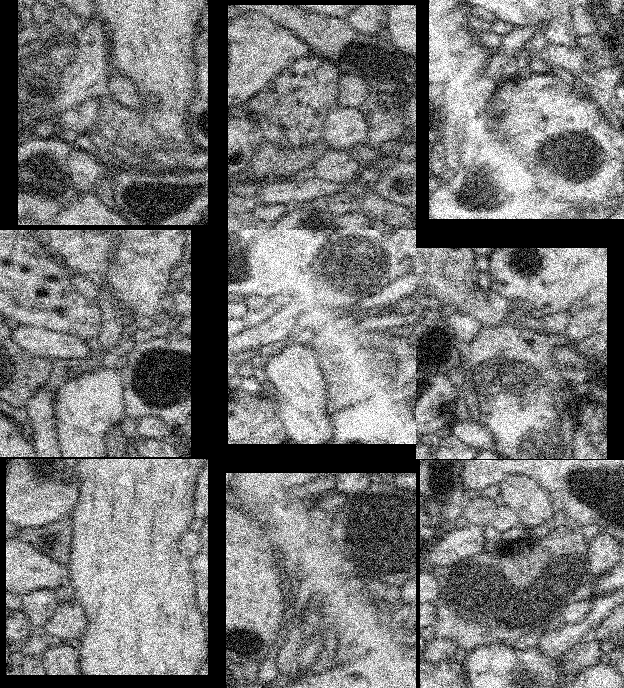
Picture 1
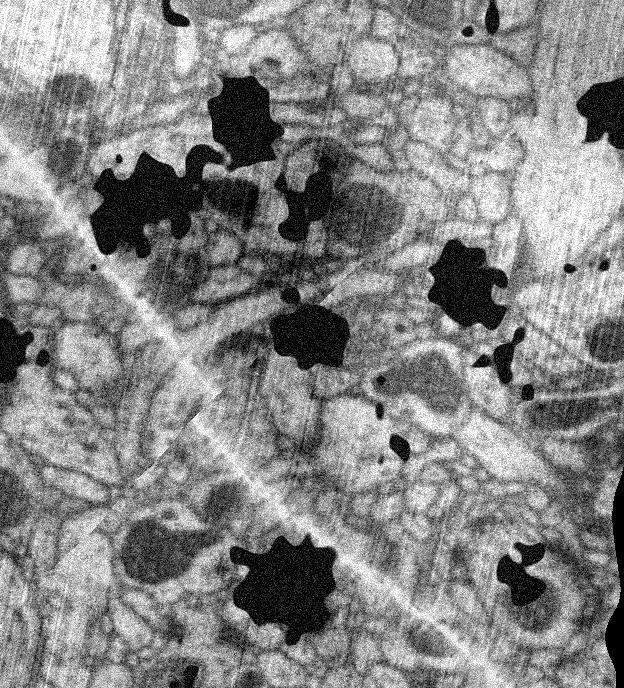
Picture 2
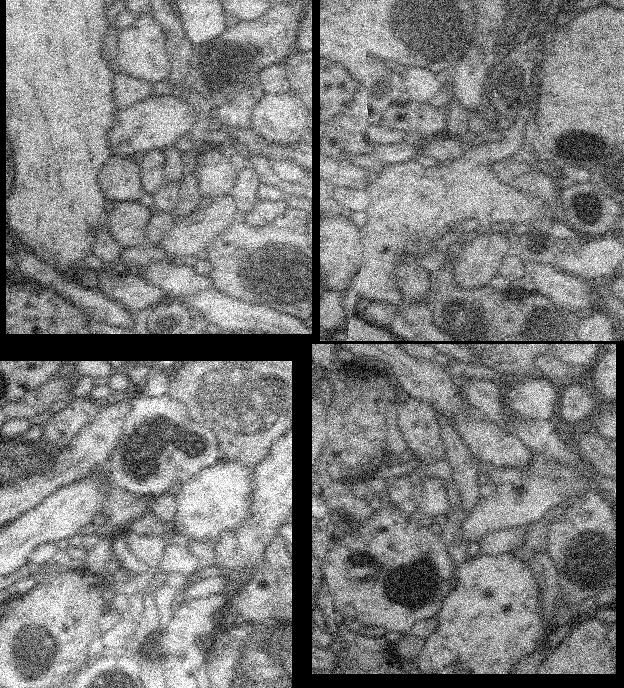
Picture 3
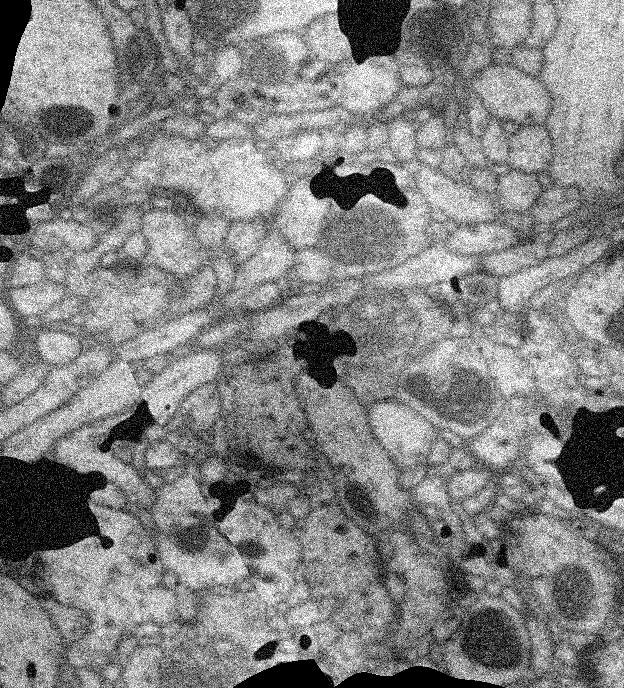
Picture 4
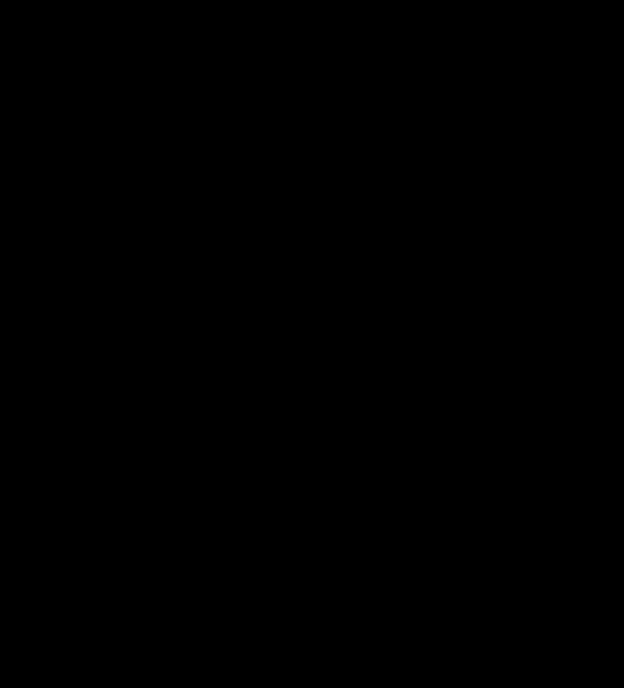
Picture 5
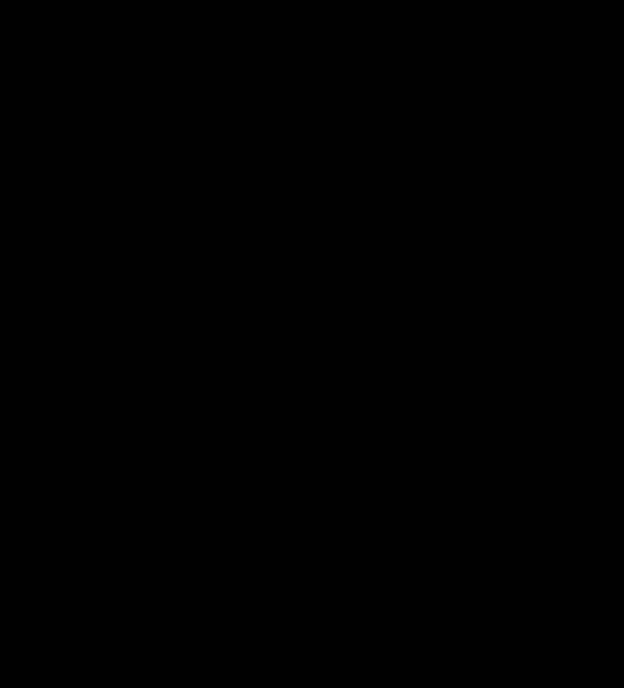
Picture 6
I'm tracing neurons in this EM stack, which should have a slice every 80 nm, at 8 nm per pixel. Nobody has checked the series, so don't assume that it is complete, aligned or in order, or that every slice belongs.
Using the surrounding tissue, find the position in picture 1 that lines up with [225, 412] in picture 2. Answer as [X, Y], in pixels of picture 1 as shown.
[246, 436]

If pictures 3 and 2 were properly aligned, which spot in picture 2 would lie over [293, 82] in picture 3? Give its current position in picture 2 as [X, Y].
[361, 23]

